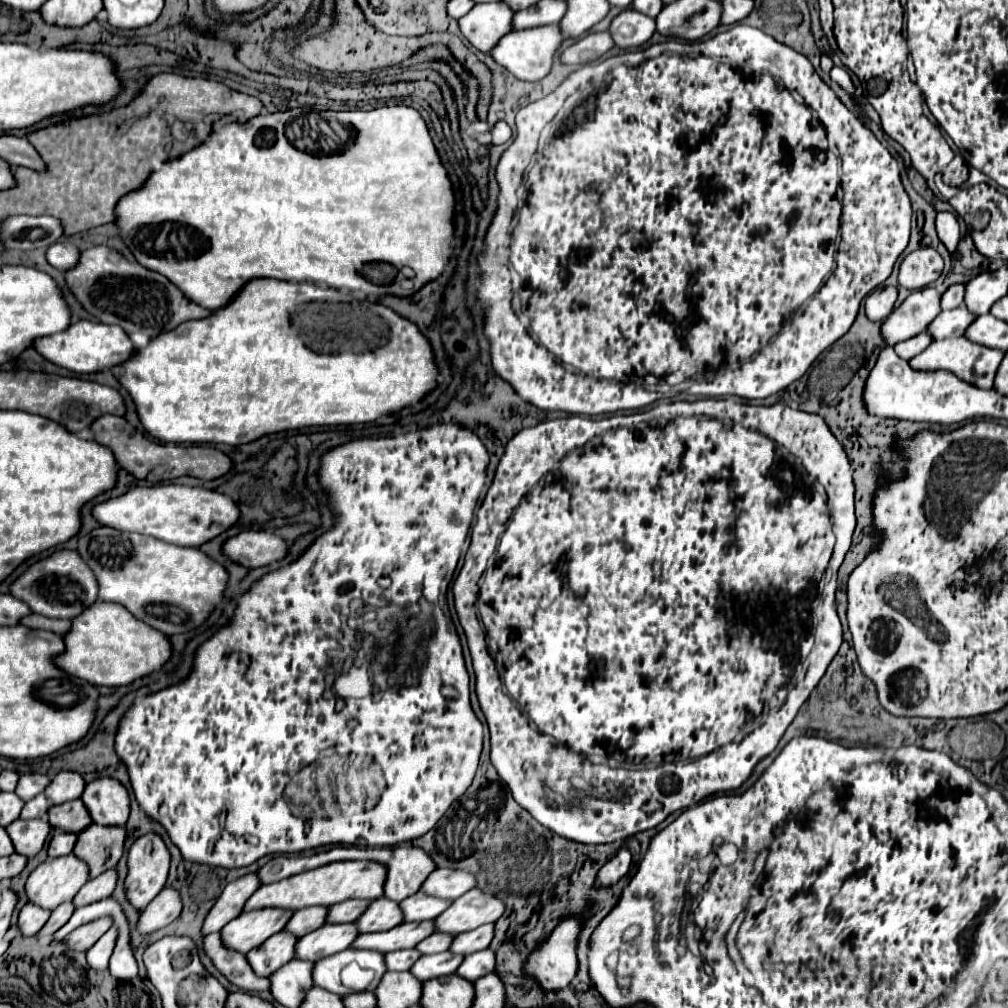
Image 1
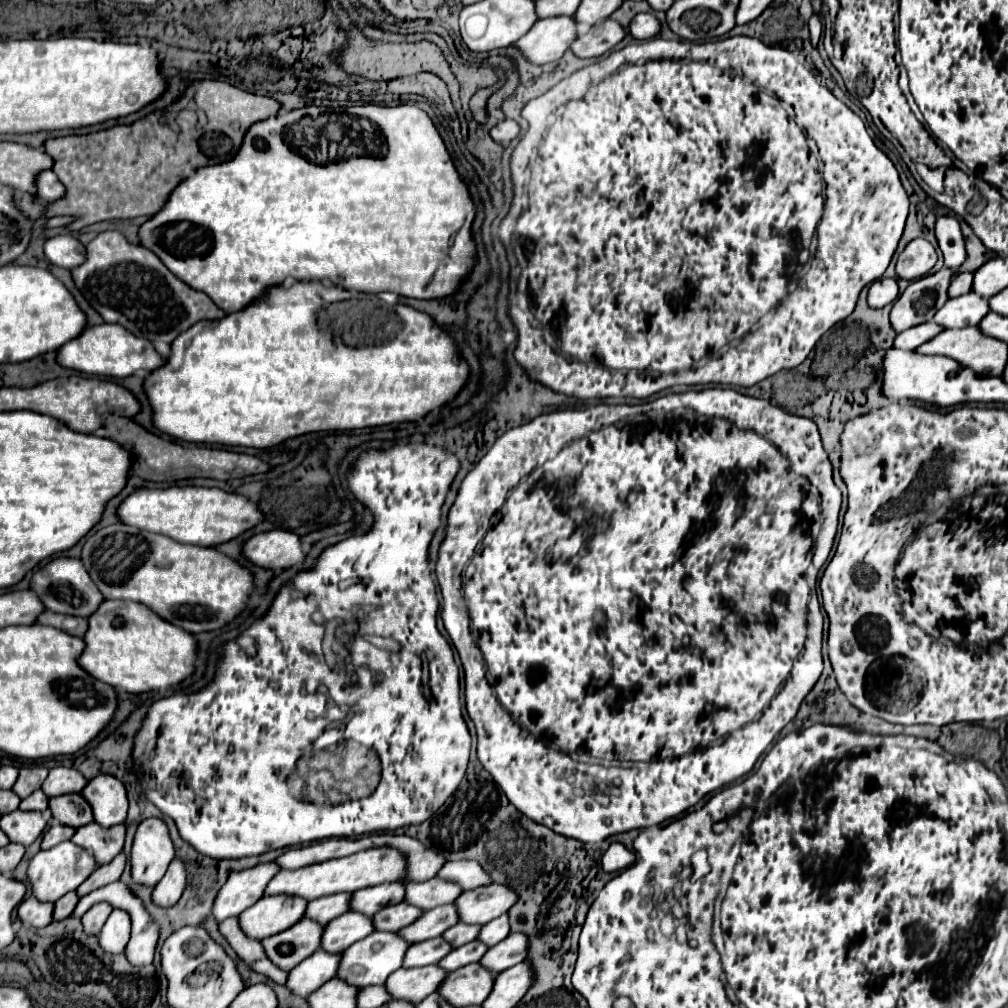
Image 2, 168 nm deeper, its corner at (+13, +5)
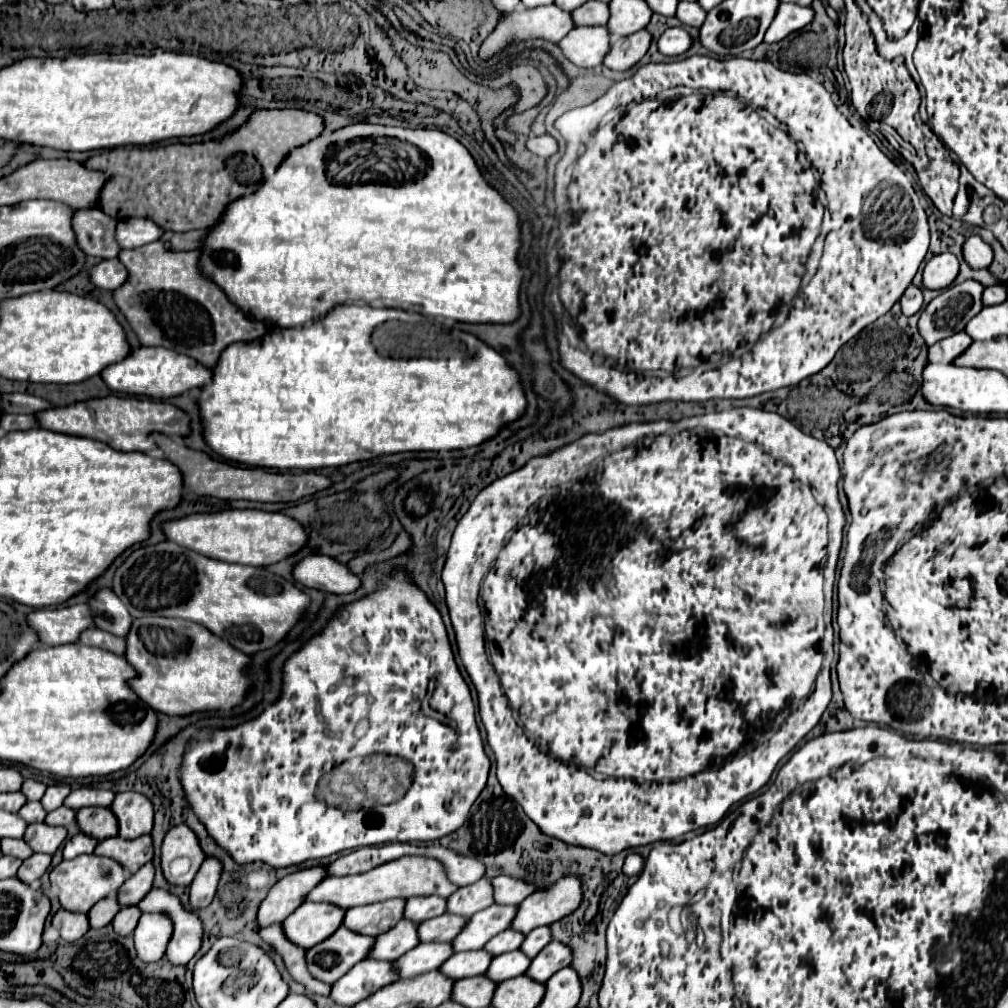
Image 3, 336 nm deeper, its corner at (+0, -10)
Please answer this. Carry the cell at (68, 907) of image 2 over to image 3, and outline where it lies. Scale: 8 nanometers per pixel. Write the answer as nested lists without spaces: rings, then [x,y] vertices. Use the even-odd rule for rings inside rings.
[[[109,895],[105,899],[101,899],[99,903],[95,903],[89,911],[89,923],[93,929],[101,929],[105,925],[109,925],[113,921],[113,917],[119,913],[121,905],[117,901],[117,895]]]

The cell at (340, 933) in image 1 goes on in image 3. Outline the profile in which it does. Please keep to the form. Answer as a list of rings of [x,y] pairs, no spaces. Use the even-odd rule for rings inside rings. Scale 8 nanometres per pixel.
[[[403,919],[401,923],[397,923],[397,927],[389,929],[389,933],[379,935],[377,943],[373,945],[373,959],[381,959],[381,961],[393,961],[399,959],[401,955],[405,955],[407,951],[411,951],[413,947],[419,945],[419,935],[417,935],[417,923]]]

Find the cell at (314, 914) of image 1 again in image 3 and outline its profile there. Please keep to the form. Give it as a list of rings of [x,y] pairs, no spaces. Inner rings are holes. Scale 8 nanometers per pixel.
[[[387,899],[371,905],[351,907],[345,915],[343,927],[359,931],[361,935],[381,935],[403,919],[405,903],[407,899]]]

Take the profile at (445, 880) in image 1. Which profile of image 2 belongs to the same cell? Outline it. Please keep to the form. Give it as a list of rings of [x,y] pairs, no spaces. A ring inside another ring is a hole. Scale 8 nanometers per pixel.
[[[458,860],[458,862],[446,862],[438,874],[442,880],[450,880],[458,884],[462,890],[472,890],[484,884],[490,884],[488,874],[482,870],[482,866],[474,860]]]

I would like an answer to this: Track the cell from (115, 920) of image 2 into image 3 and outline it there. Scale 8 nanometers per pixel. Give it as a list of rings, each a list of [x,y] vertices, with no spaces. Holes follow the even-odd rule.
[[[145,913],[137,925],[137,931],[133,933],[137,957],[145,959],[147,963],[163,959],[171,935],[173,921],[167,913]]]

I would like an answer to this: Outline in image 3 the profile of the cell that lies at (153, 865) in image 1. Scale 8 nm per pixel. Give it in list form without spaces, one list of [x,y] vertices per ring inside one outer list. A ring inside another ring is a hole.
[[[185,823],[169,829],[169,833],[165,835],[163,847],[161,847],[163,873],[165,873],[169,883],[173,883],[173,885],[191,885],[191,881],[193,881],[193,877],[199,871],[203,861],[205,861],[205,853],[203,853],[203,849],[199,845],[199,839]],[[177,857],[189,857],[191,859],[191,869],[185,875],[173,877],[171,871],[169,871],[169,865]]]

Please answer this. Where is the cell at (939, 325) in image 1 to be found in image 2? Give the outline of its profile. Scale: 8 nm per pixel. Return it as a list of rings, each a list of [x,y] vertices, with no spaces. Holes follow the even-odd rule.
[[[968,292],[958,298],[950,298],[932,318],[942,328],[966,328],[976,326],[982,316],[988,314],[988,298]]]

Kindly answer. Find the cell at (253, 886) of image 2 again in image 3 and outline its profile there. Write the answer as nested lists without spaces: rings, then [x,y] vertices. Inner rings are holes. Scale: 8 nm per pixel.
[[[315,865],[283,877],[261,903],[257,915],[259,925],[267,927],[269,923],[279,923],[281,919],[287,919],[287,915],[291,915],[305,901],[309,891],[315,889],[325,877],[327,877],[325,865]]]

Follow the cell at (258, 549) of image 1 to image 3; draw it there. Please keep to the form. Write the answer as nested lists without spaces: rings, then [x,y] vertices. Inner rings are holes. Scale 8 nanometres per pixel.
[[[309,555],[305,557],[293,571],[293,577],[311,589],[347,595],[355,593],[361,585],[361,579],[349,571],[347,565],[325,557],[325,555]]]

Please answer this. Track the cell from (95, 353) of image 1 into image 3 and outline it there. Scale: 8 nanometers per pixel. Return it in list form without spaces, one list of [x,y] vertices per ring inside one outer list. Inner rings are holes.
[[[141,347],[141,349],[133,351],[123,363],[107,367],[101,373],[101,377],[111,389],[127,393],[127,395],[147,395],[153,399],[169,399],[169,397],[177,397],[185,391],[203,387],[207,381],[211,381],[213,371],[209,367],[201,365],[199,361],[195,361],[193,357],[175,353],[171,349]]]

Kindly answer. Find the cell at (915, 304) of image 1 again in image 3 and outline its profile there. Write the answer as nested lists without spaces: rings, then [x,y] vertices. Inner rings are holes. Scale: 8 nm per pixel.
[[[965,281],[959,285],[951,285],[949,289],[945,289],[939,297],[935,297],[923,311],[921,311],[921,319],[919,319],[919,331],[925,339],[925,343],[933,345],[945,337],[951,337],[959,331],[965,329],[965,325],[985,307],[983,305],[983,285],[979,281]]]

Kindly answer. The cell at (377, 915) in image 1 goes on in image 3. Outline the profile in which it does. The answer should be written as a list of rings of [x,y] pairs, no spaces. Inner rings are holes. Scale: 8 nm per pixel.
[[[439,915],[437,919],[429,919],[419,923],[419,939],[421,941],[453,941],[461,929],[467,925],[467,917],[461,915]]]

